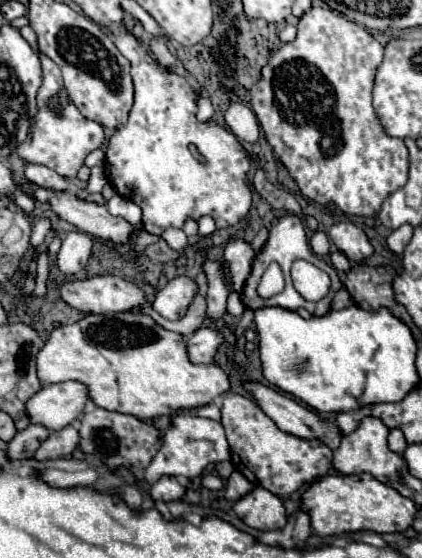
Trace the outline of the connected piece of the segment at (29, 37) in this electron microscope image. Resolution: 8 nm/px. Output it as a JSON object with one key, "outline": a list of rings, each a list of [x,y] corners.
{"outline":[[[22,27],[20,29],[22,37],[30,43],[30,47],[40,55],[40,63],[42,63],[42,87],[36,95],[36,103],[38,103],[38,113],[34,117],[34,125],[30,129],[30,137],[18,147],[18,155],[26,161],[26,163],[40,163],[40,165],[46,165],[50,169],[54,169],[58,175],[62,177],[76,177],[78,169],[84,165],[84,159],[90,151],[102,147],[104,143],[104,129],[102,125],[86,119],[80,115],[80,111],[76,109],[76,105],[66,105],[66,109],[62,111],[62,115],[54,115],[48,107],[46,107],[46,101],[50,101],[52,95],[58,93],[58,89],[62,87],[62,73],[60,73],[60,67],[50,61],[44,53],[38,51],[38,43],[36,43],[36,33],[32,27]]]}

